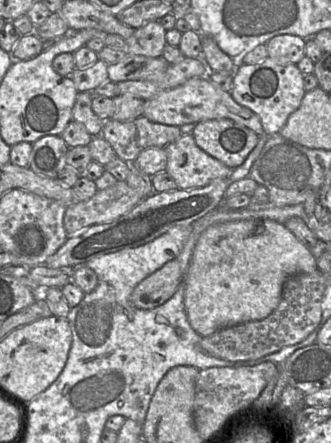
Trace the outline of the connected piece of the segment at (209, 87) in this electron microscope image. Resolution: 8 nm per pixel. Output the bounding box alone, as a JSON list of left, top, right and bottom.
[142,76,264,136]

